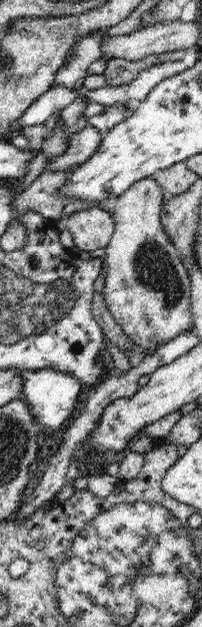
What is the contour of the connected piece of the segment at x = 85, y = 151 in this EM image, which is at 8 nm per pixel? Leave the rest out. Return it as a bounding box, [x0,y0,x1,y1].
[47,125,104,171]

